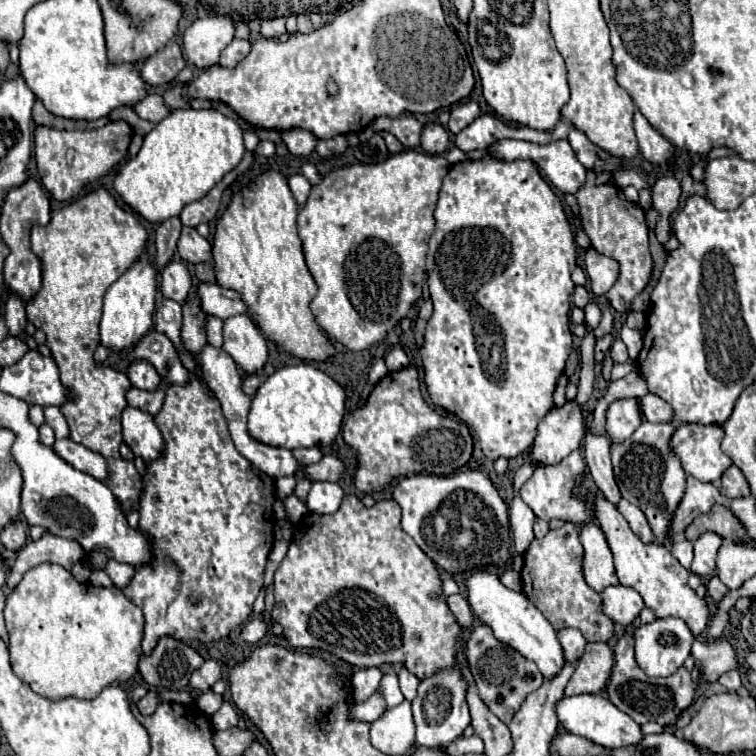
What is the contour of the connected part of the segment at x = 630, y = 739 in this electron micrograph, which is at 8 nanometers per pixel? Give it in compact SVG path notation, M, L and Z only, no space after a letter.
M579 694L579 696L563 698L561 702L557 702L555 710L557 710L557 718L565 730L569 730L577 736L589 738L605 748L611 748L611 750L633 746L633 744L641 742L641 738L643 738L641 726L637 722L633 722L633 718L629 718L625 712L617 710L605 696Z

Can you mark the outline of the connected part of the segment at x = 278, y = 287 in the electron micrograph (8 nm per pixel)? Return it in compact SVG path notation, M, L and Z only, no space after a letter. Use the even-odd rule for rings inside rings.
M267 170L257 178L249 180L245 186L241 186L217 220L213 236L215 274L219 286L231 288L243 296L243 300L249 304L249 310L253 312L255 324L265 336L269 336L277 344L279 350L307 360L325 360L333 354L333 346L327 342L325 332L317 326L309 310L309 300L317 294L317 284L311 278L303 258L301 238L295 226L297 210L299 206L289 190L287 178L277 170Z

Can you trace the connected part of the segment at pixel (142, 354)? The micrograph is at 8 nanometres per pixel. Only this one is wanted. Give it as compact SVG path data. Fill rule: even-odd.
M157 330L147 332L145 338L141 338L141 342L137 342L137 346L127 350L125 356L129 362L147 360L149 364L155 366L157 374L169 384L183 385L189 381L190 373L181 364L175 344Z

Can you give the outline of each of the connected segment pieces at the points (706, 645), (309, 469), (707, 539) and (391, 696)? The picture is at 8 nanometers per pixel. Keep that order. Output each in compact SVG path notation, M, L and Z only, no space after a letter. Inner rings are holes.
M695 638L691 654L701 664L707 682L715 682L721 674L737 668L737 660L731 644L727 644L727 640L721 638L715 642L701 642L699 638Z
M323 456L321 462L317 464L311 464L311 466L305 466L303 468L305 476L309 480L329 480L329 482L337 482L341 472L343 472L343 462L335 456Z
M713 532L701 534L693 542L693 550L695 550L695 558L691 564L693 574L697 574L697 576L713 576L715 574L715 556L717 556L721 542L723 542L723 538Z
M385 674L381 680L381 690L387 702L387 708L393 708L397 704L403 702L403 694L399 690L399 682L397 682L397 674Z

